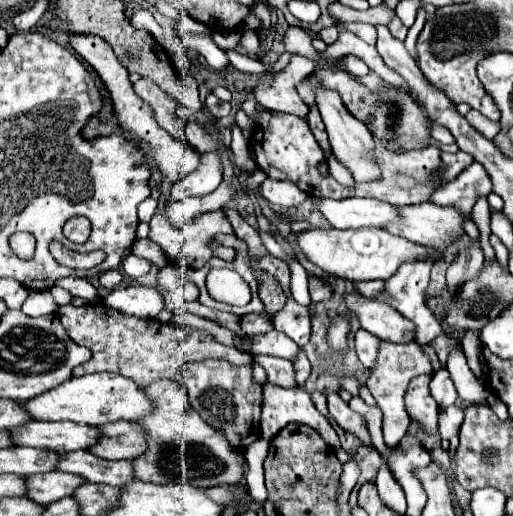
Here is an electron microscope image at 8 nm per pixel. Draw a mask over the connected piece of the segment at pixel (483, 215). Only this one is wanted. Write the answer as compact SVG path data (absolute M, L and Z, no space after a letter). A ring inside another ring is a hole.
M487 198L483 200L477 200L477 204L473 206L473 222L477 224L479 232L481 232L481 248L483 248L483 254L485 254L485 260L493 260L495 258L495 252L489 244L489 236L491 236L491 228L489 228L489 220L491 220L491 208L487 204Z

